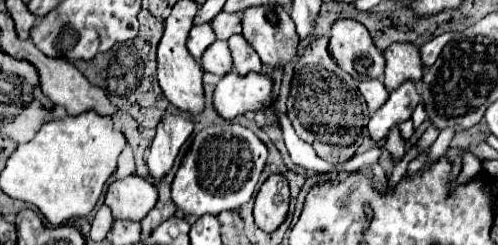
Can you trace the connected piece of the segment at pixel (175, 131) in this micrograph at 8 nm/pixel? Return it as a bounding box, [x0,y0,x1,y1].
[147,113,193,183]

